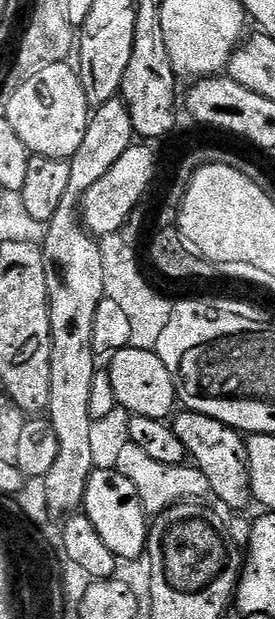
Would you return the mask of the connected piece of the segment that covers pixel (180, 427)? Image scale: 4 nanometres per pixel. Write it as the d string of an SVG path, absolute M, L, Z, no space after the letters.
M180 410L170 420L174 434L178 434L191 463L204 475L208 488L224 504L232 508L244 508L252 500L252 487L248 473L246 440L236 429L210 418L206 414Z

